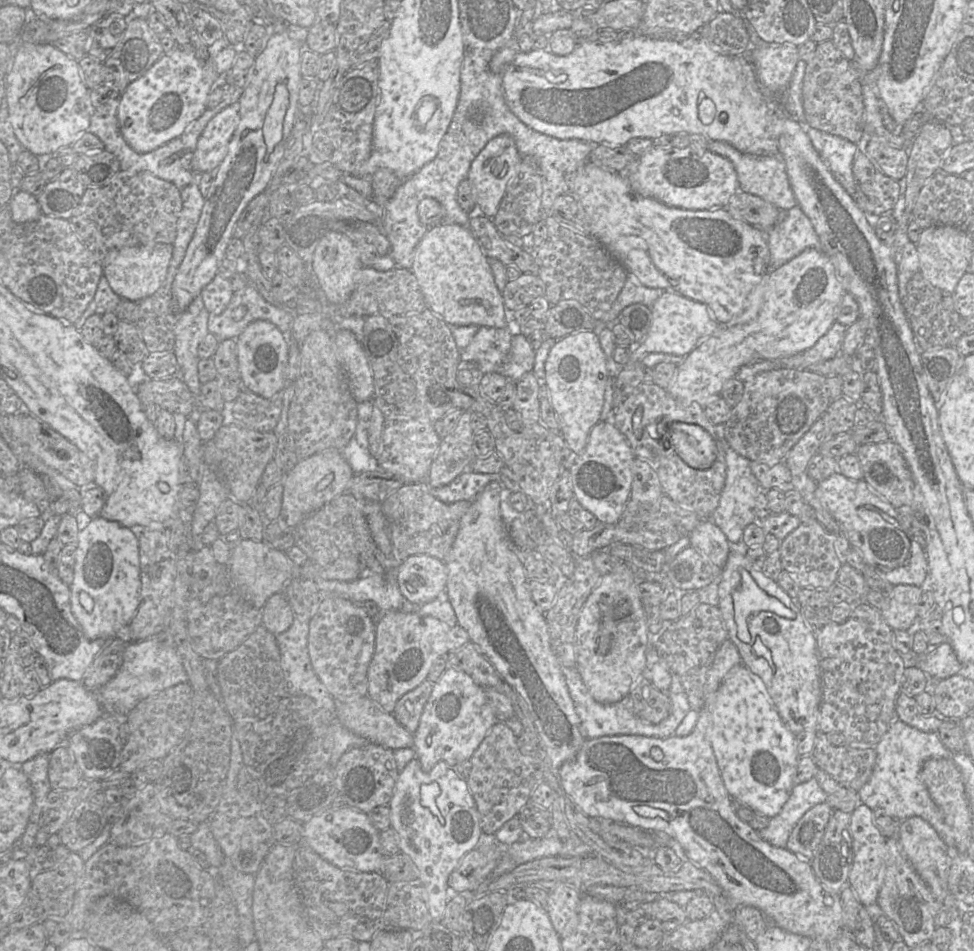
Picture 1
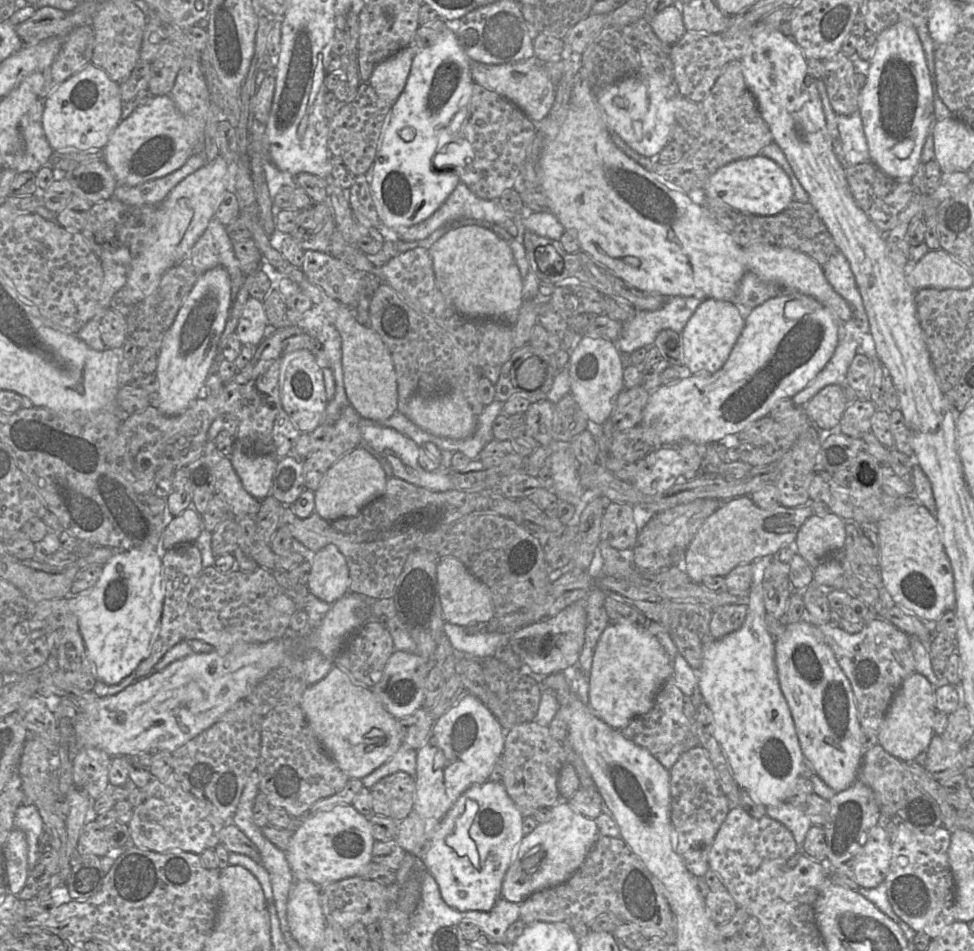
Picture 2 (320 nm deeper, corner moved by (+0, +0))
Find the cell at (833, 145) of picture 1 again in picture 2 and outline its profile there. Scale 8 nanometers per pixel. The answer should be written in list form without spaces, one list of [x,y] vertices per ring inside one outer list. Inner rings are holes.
[[[858,111],[849,115],[837,114],[840,134],[839,160],[844,166],[852,166],[870,161],[868,146]]]

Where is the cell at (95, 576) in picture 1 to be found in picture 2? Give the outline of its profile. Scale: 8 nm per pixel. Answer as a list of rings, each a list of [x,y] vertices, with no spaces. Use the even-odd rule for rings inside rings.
[[[142,548],[119,551],[101,569],[101,575],[92,588],[77,596],[32,604],[30,617],[45,620],[65,613],[74,614],[96,678],[115,685],[133,674],[149,655],[163,608],[160,552]]]

